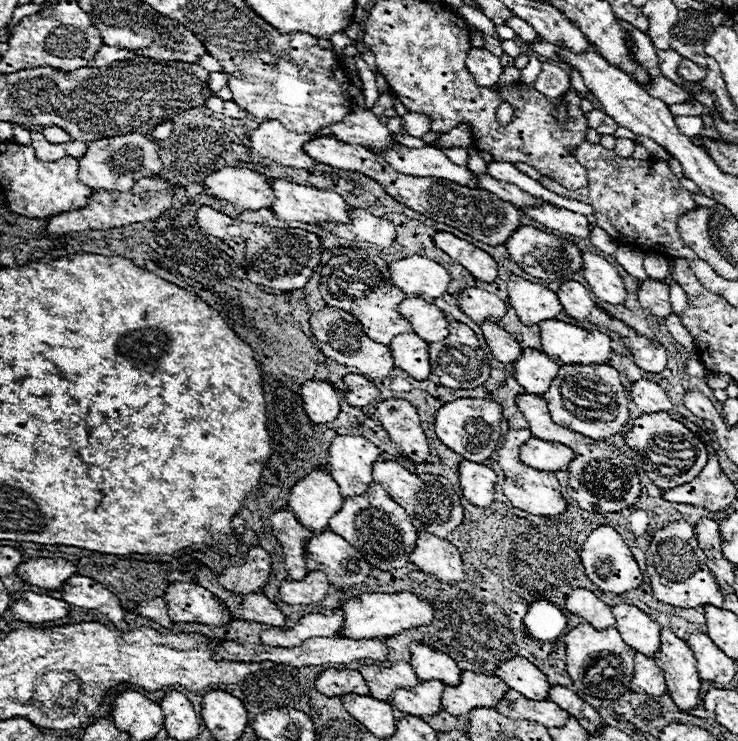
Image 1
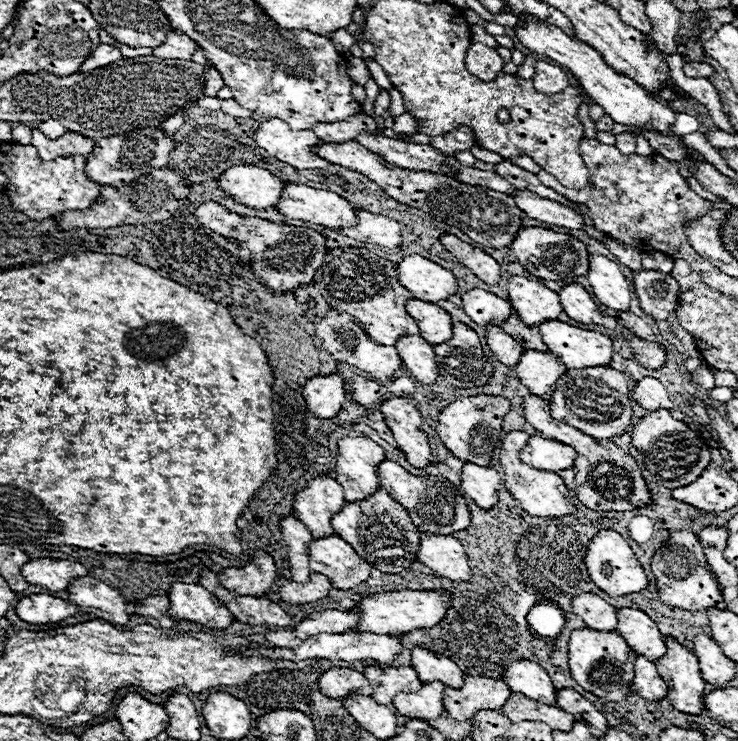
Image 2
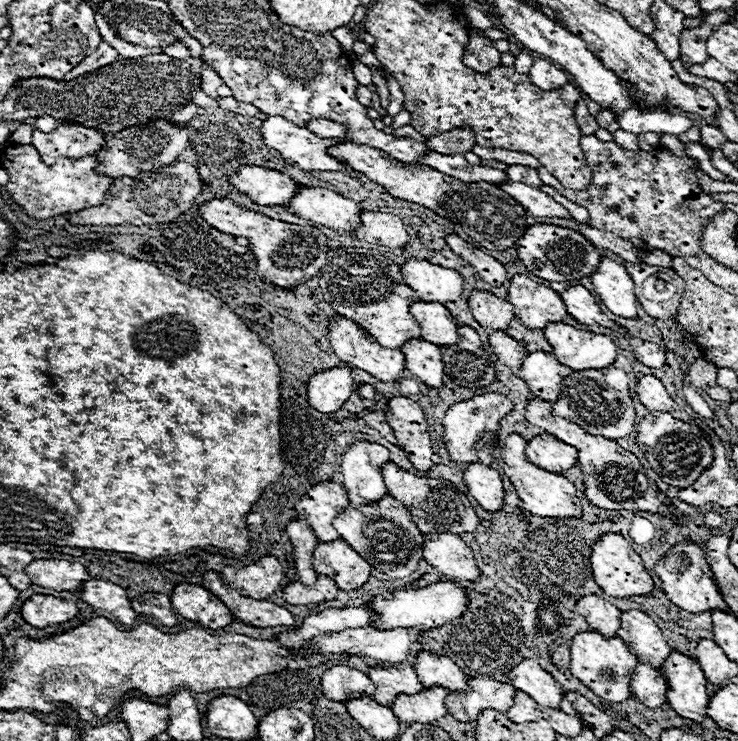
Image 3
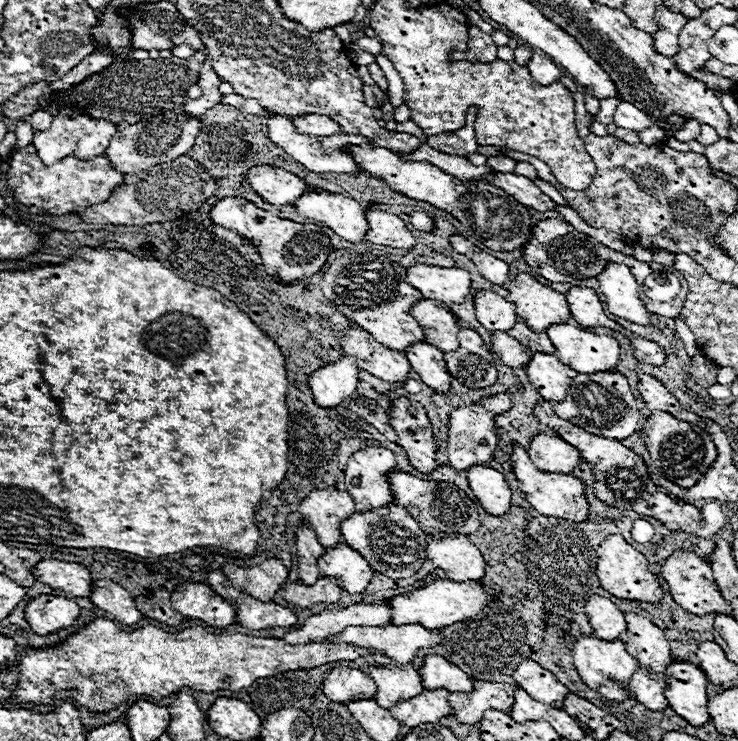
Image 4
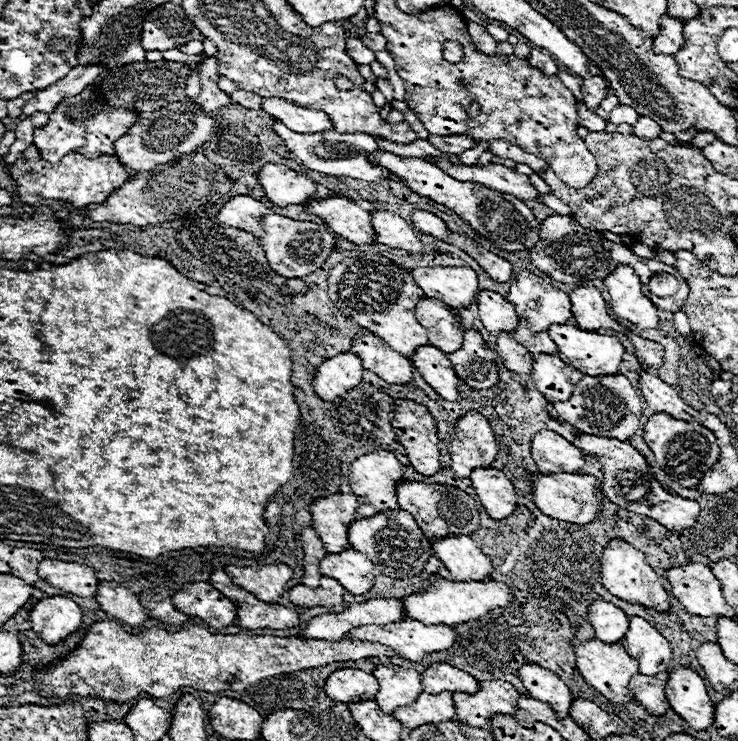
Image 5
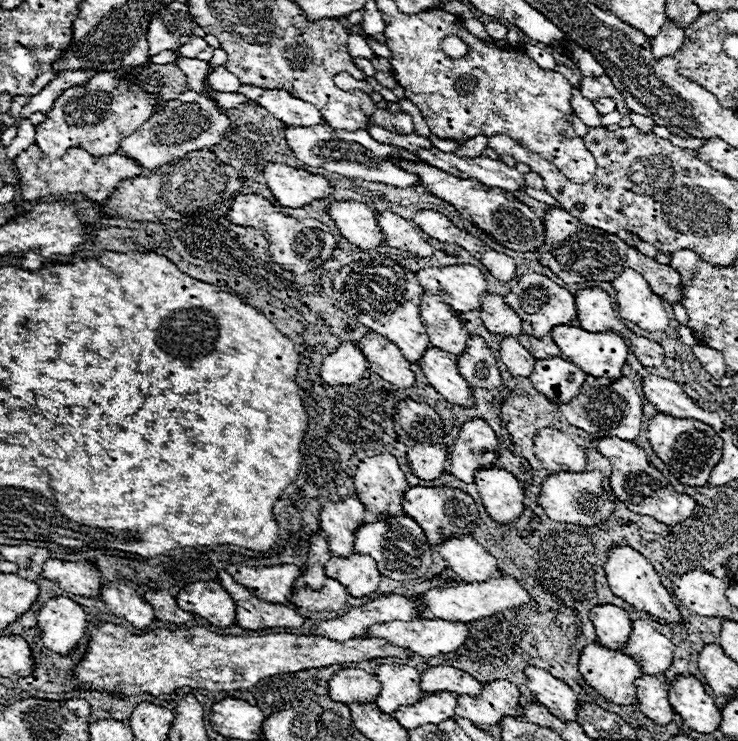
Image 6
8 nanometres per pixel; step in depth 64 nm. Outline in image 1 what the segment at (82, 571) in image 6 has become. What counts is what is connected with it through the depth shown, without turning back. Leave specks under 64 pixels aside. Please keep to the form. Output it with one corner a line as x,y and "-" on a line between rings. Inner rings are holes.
30,558
16,568
16,574
26,584
58,590
72,574
76,574
76,566
64,558

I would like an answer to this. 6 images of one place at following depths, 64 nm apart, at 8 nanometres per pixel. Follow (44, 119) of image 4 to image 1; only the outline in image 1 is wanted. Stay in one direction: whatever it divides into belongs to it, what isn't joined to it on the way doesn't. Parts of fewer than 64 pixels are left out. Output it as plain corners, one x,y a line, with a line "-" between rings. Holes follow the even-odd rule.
44,128
42,134
46,136
48,142
54,142
54,144
62,144
62,142
70,142
72,140
62,128

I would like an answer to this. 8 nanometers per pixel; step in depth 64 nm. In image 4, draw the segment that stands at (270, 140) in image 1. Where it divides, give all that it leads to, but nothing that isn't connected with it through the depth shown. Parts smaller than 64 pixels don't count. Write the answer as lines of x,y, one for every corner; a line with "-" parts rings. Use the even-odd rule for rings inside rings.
270,116
268,118
268,138
284,148
286,154
290,154
296,162
300,162
304,168
308,168
310,172
338,172
338,174
354,174
360,172
360,168
354,168
354,160
350,160
350,156
342,156
342,152
338,152
338,148
346,146
346,144
354,144
354,146
362,146
366,144
366,140
362,140
360,136
328,136
328,138
316,138
316,136
308,136
308,134
300,134
296,132
294,124
282,116

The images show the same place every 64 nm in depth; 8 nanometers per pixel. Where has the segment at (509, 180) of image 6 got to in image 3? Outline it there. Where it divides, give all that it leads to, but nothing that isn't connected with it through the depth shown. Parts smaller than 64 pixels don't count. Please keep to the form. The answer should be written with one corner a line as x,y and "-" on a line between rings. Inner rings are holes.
508,182
502,188
534,218
554,218
554,216
566,218
566,220
572,218
564,206
560,206
554,198
550,198
548,194
544,194
538,188
530,188
520,182

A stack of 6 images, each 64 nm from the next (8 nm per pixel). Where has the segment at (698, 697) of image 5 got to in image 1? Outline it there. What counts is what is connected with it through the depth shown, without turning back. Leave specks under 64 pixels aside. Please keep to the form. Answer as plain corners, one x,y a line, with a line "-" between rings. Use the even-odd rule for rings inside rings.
660,628
660,634
662,646
654,654
654,660
658,660
658,666
666,676
668,694
678,708
692,710
698,704
702,684
702,678
696,672
696,658
690,646
670,632
670,628

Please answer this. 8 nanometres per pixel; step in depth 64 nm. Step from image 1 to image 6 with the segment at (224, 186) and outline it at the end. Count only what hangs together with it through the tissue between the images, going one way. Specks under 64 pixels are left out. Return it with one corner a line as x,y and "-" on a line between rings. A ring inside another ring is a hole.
266,164
264,178
274,200
288,208
306,206
332,192
332,186
322,176
308,174
286,164

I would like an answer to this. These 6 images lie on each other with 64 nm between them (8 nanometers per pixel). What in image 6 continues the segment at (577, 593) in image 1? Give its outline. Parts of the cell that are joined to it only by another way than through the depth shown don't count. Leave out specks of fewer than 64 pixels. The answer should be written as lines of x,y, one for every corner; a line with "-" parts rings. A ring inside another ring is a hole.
600,604
592,608
590,620
596,628
600,644
614,650
624,650
632,632
632,622
626,610
612,604

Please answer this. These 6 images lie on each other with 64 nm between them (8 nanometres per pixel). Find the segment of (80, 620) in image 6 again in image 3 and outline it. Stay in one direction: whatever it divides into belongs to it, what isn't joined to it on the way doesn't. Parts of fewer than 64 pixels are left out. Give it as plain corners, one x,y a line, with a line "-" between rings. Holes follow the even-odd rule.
34,594
20,606
22,618
36,628
46,628
72,620
78,614
78,606
64,598

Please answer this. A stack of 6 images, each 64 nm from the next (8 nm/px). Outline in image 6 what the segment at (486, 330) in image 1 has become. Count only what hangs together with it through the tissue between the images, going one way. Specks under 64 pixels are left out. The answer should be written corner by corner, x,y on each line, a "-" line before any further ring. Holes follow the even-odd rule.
504,336
498,352
512,376
530,376
534,372
536,358
524,346
520,346
514,336

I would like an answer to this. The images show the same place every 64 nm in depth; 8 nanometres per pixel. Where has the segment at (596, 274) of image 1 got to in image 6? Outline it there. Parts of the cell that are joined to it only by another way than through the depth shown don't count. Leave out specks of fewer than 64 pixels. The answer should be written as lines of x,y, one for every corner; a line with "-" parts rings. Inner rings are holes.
624,268
610,284
616,292
616,312
618,312
620,318
626,318
626,320
634,322
648,332
664,332
666,330
668,314
664,312
664,302
650,292
648,282
642,278
642,274
638,274
632,268

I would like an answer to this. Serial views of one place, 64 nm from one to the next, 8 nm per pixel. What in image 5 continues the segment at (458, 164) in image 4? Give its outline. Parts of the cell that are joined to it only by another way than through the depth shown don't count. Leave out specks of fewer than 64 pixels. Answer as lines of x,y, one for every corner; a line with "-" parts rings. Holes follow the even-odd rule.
378,138
378,146
382,150
386,150
386,152
402,156
402,158
428,158
428,156
436,156
436,158
448,158
450,162
462,164
458,156
446,156
446,154
436,152
436,148
428,140
416,140
414,144
390,144
388,140

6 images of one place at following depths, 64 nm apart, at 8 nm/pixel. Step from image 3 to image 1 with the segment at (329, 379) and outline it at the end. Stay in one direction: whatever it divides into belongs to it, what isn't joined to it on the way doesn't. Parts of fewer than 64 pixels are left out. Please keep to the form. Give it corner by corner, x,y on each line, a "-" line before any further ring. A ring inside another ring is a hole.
308,380
300,390
304,412
312,424
332,422
340,412
340,398
330,382

